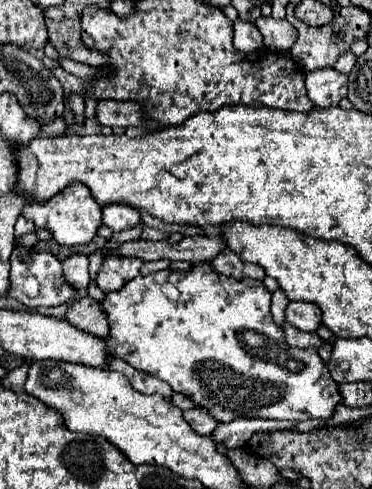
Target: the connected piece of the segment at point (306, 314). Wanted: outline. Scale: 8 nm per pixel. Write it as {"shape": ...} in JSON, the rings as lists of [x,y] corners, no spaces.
{"shape":[[[289,302],[285,318],[301,332],[315,332],[321,324],[321,308],[313,302]]]}

